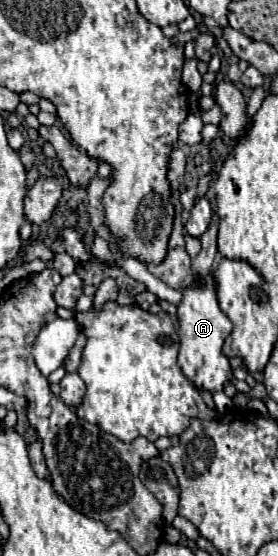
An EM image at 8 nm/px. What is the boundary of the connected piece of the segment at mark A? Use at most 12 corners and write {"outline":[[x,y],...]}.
{"outline":[[212,277],[178,305],[178,365],[196,389],[234,379]]}

